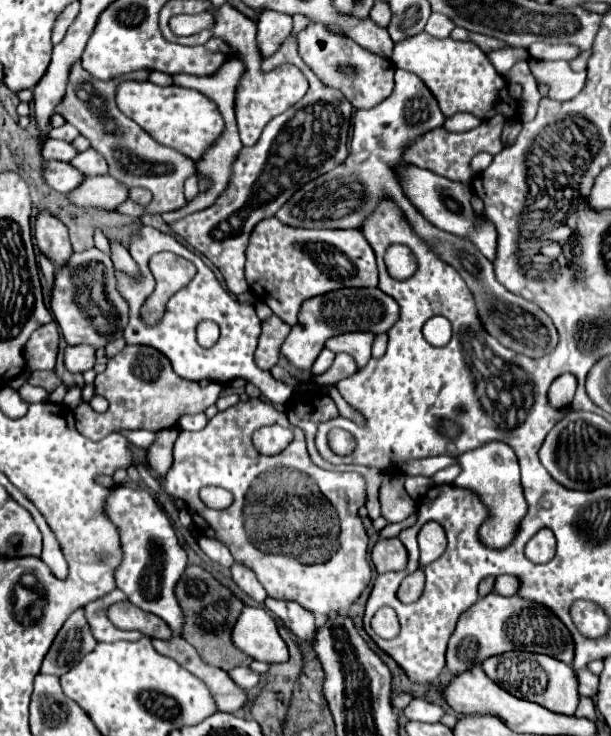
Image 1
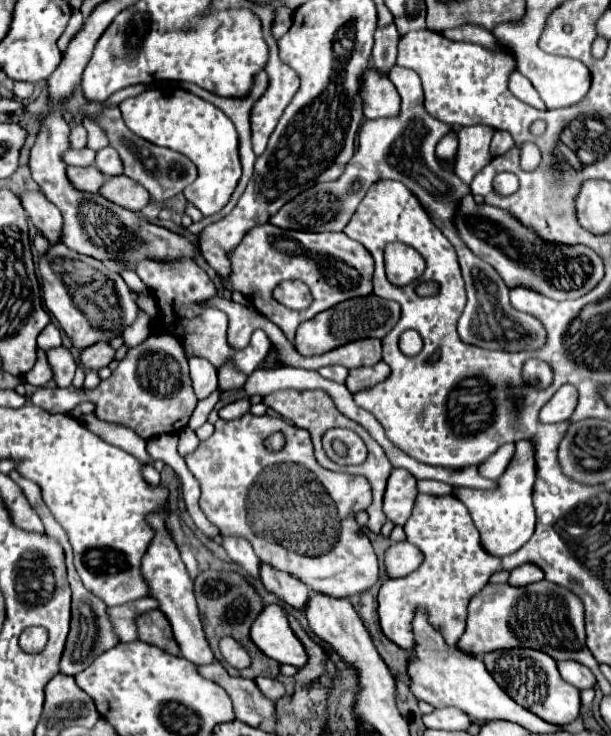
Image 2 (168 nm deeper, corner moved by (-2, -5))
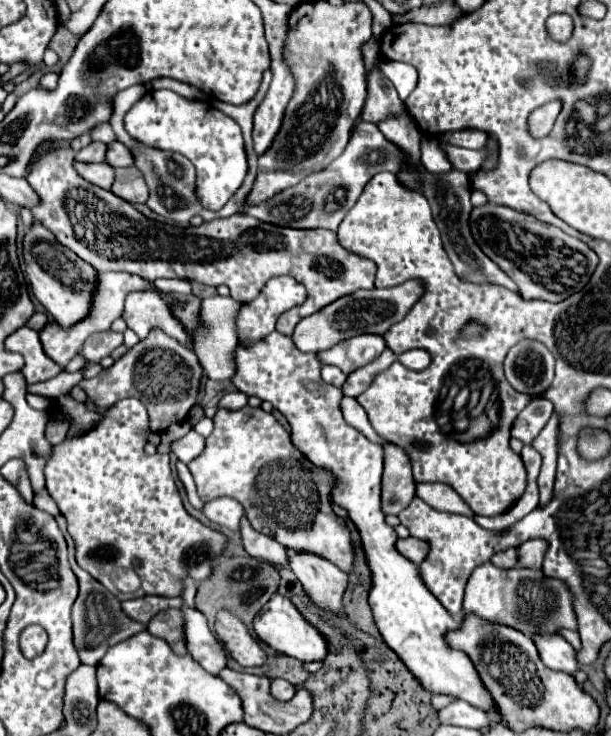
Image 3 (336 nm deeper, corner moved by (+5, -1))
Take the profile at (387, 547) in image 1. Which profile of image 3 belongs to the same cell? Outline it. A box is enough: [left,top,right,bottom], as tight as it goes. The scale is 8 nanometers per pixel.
[397,537,429,563]

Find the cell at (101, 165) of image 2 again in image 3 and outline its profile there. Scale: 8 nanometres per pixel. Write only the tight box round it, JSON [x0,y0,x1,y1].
[107,141,133,167]

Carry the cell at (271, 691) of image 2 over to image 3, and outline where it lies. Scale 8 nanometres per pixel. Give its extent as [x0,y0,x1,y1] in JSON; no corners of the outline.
[271,679,295,701]

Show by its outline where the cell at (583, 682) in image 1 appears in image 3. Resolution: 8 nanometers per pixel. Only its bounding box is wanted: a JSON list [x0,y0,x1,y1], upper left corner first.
[533,633,577,673]

